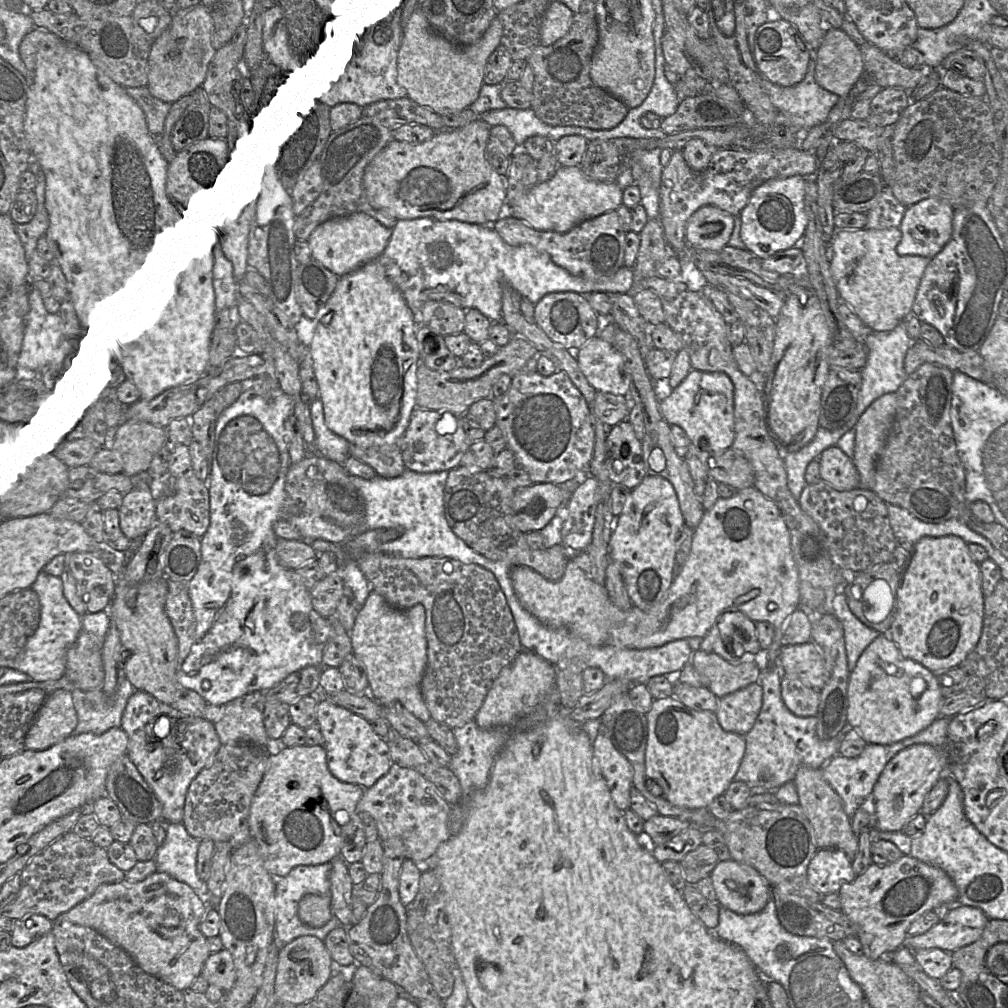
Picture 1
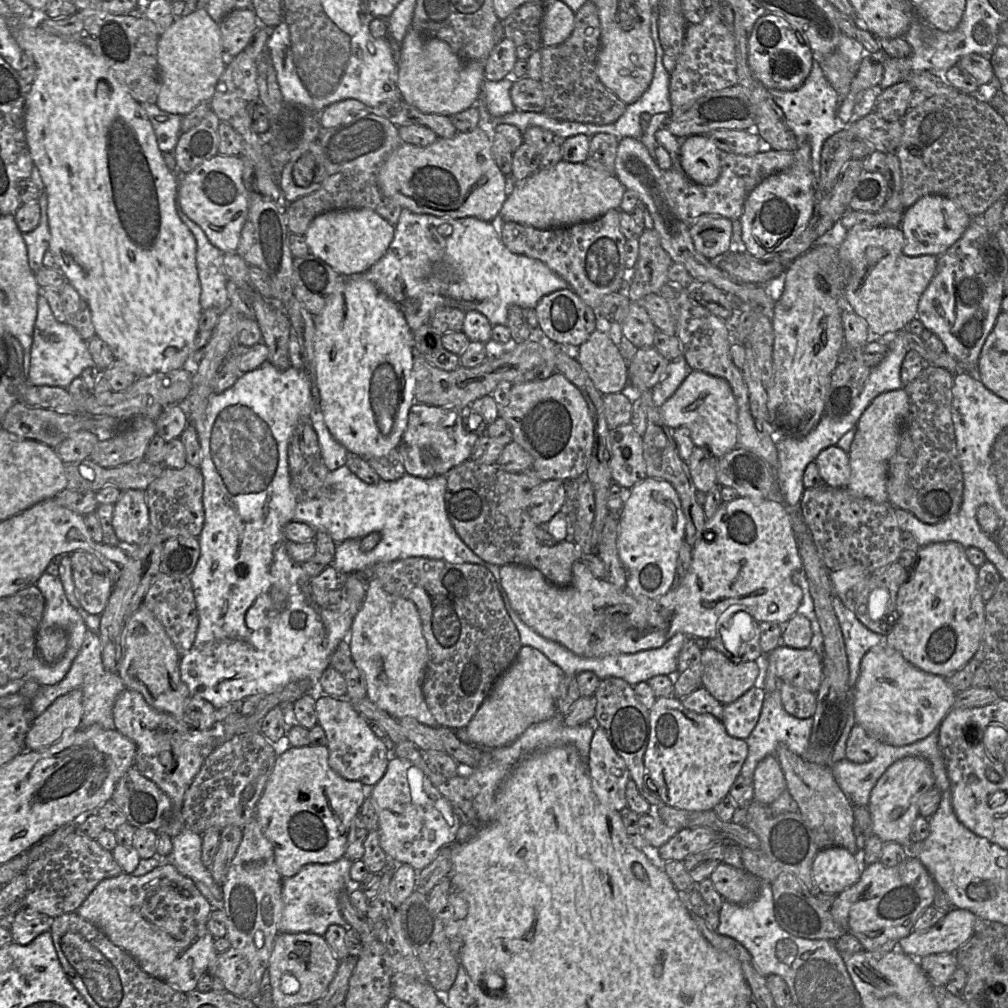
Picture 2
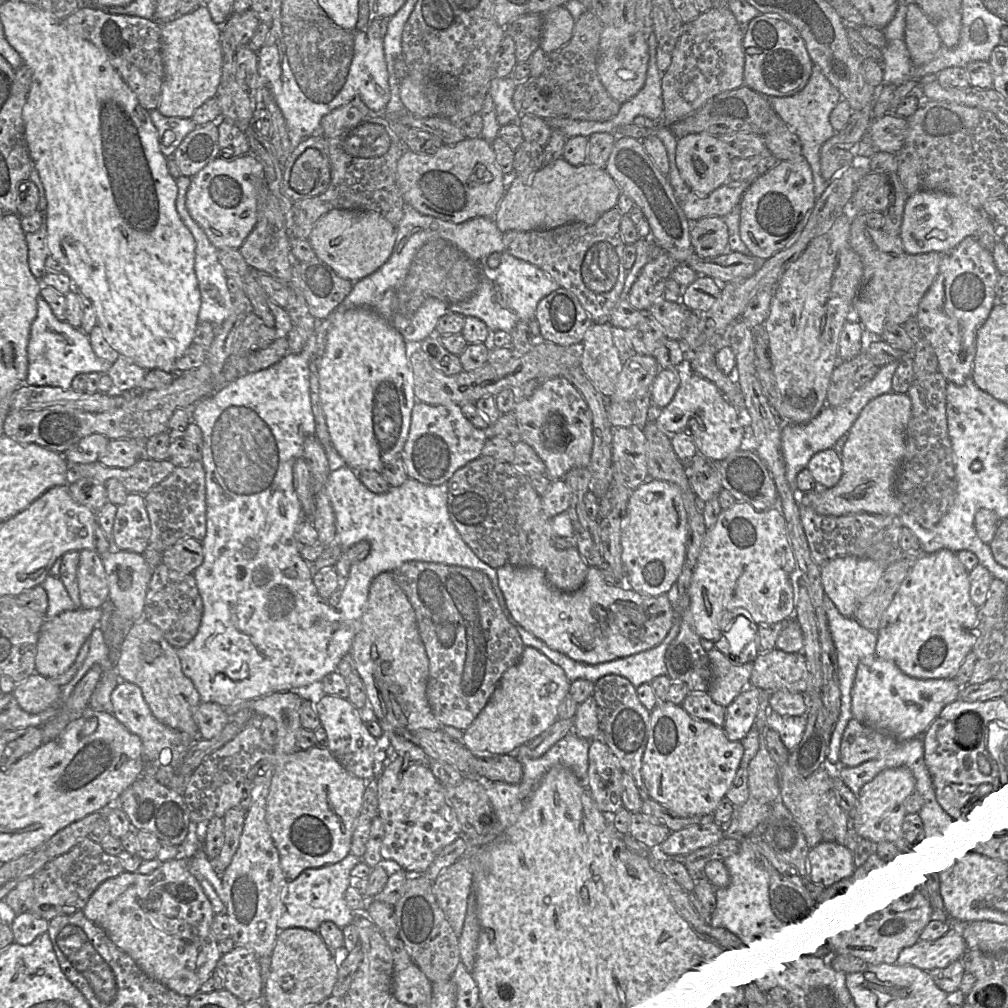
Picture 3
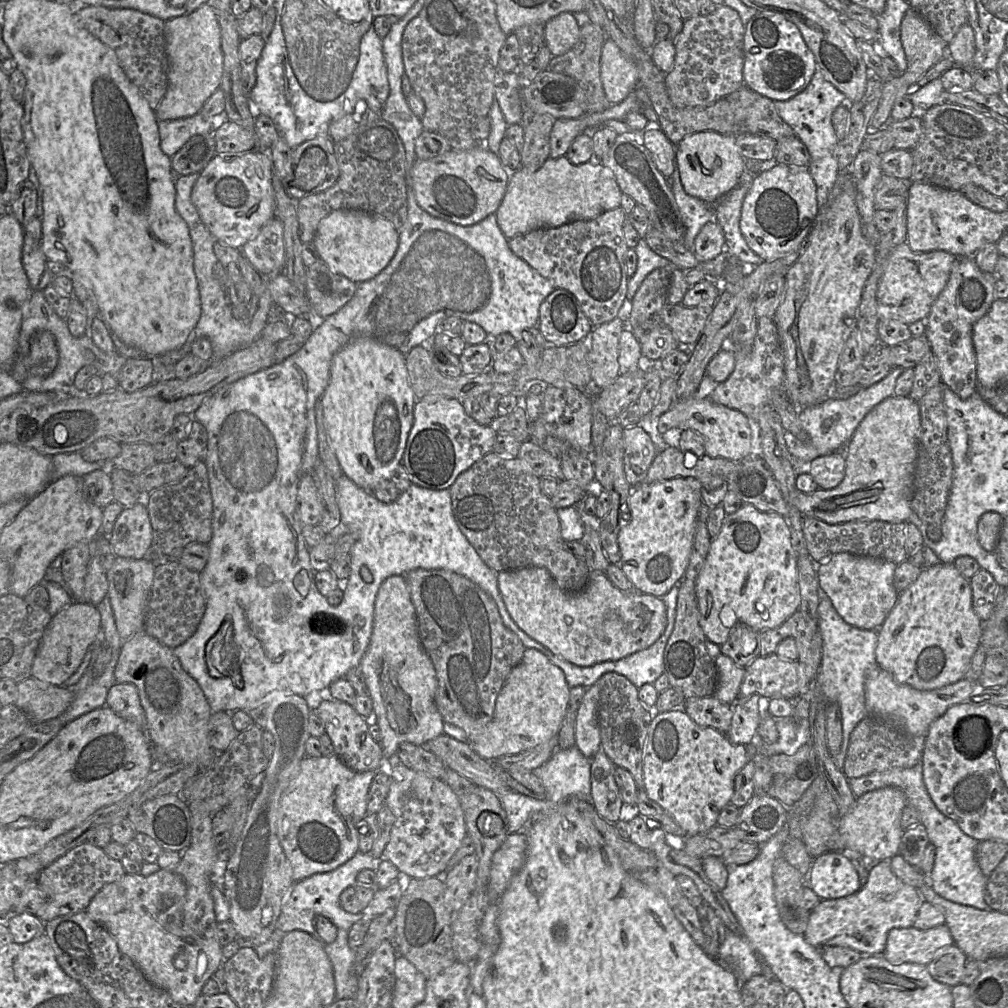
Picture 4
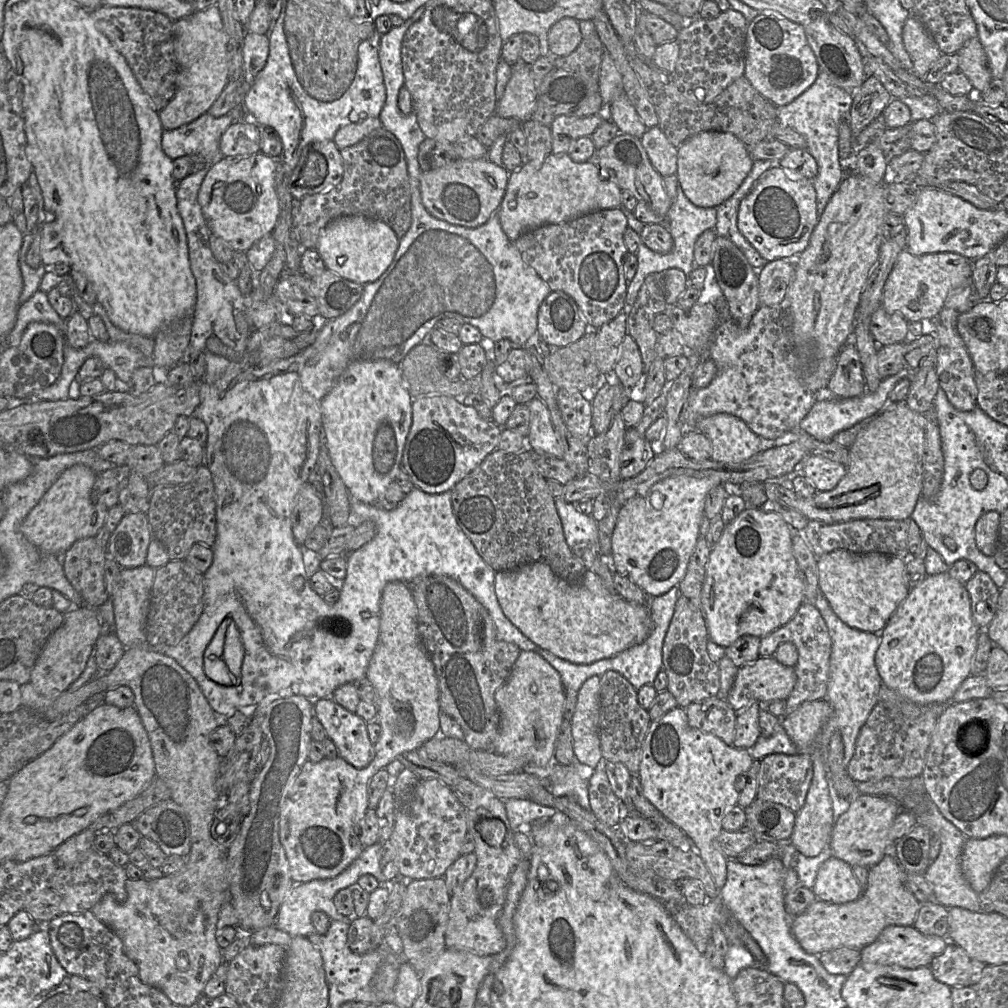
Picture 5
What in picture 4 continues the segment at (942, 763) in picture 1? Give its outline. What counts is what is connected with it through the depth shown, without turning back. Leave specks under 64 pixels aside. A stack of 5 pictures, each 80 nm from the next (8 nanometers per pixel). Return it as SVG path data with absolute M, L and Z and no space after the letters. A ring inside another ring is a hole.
M883 787L857 797L853 807L842 814L839 821L845 850L856 851L865 859L890 860L899 851L904 832L900 826L900 818L906 805L905 794L897 787Z

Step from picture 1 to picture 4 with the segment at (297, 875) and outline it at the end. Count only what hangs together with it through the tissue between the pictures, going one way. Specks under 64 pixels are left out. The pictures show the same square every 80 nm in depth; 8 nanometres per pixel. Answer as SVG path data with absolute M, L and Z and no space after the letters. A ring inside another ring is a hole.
M357 852L347 862L336 869L313 874L301 881L295 882L286 895L281 907L281 913L276 923L276 930L286 934L294 930L301 930L311 935L316 935L314 918L318 915L329 919L337 929L348 930L355 922L365 917L363 911L351 914L346 912L339 903L339 896L342 891L357 882L356 877L363 869L376 871L379 864L378 859L373 858L369 853Z

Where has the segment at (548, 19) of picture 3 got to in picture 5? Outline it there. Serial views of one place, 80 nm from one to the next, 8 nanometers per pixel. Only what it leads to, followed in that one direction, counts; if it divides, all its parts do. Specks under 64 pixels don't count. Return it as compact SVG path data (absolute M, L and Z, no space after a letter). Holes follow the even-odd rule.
M564 17L557 21L548 32L548 46L550 54L562 57L571 54L582 41L579 21Z

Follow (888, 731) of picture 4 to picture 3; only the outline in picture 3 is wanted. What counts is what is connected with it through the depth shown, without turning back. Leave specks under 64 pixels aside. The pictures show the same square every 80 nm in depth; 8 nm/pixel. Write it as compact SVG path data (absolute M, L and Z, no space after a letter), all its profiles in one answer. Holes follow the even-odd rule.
M853 718L844 733L841 746L842 766L853 768L884 757L899 740Z

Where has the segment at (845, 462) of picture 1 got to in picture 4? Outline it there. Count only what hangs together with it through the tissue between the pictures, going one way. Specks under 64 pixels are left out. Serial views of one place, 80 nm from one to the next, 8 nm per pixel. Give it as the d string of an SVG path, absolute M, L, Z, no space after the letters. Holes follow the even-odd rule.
M842 452L819 456L809 463L809 472L818 488L830 490L838 486L845 475L845 459Z

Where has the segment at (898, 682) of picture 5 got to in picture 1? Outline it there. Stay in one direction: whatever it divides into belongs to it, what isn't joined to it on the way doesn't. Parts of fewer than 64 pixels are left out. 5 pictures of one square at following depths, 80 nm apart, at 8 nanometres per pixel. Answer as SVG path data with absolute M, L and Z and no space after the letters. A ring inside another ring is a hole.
M953 534L940 537L923 536L913 544L904 564L899 568L889 637L905 658L919 662L933 673L958 667L980 639L984 599L979 563L971 556L967 542Z

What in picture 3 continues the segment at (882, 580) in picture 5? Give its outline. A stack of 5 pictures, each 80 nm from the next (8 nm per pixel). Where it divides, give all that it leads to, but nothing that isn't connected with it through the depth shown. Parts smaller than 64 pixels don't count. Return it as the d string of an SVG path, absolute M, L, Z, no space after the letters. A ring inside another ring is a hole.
M835 558L820 567L824 592L843 616L854 617L860 602L876 588L885 566L870 558Z

